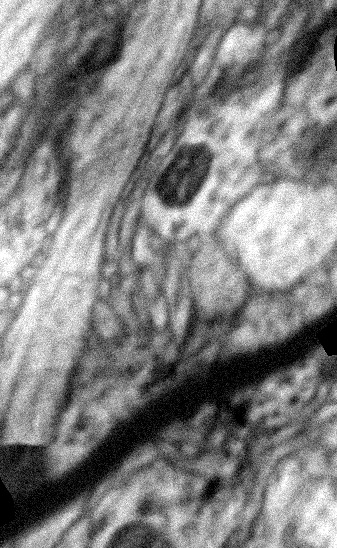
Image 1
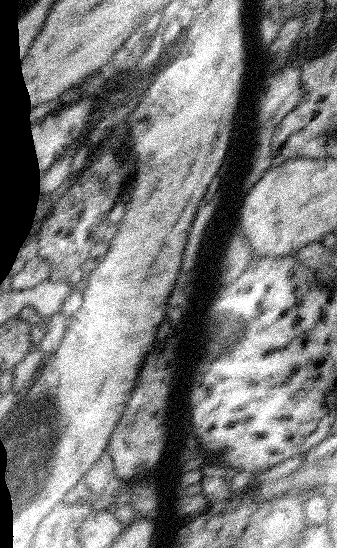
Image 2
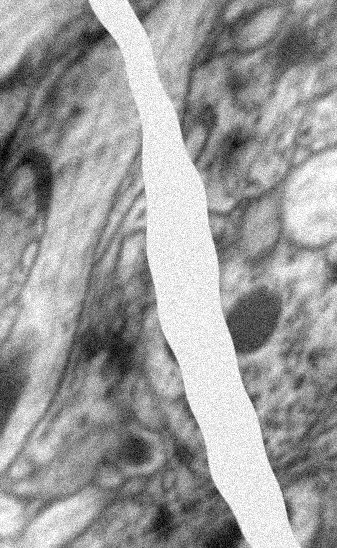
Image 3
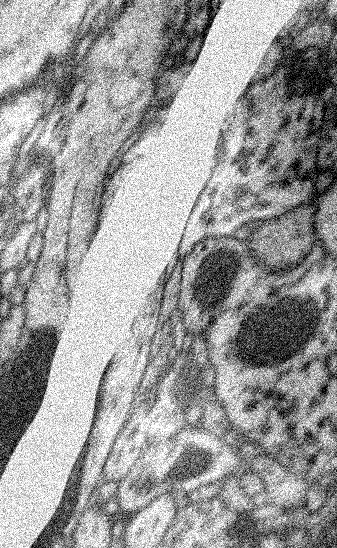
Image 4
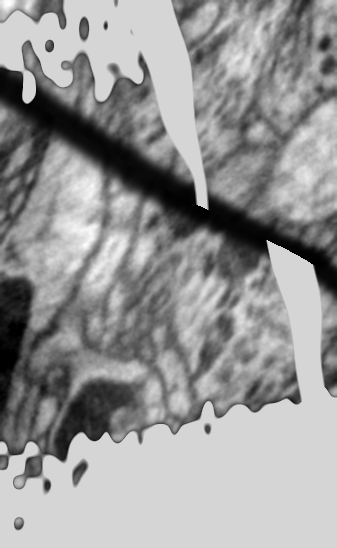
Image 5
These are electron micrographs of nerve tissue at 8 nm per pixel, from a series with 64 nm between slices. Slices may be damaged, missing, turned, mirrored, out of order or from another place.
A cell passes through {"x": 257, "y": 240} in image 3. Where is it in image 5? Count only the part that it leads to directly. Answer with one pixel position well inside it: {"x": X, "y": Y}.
{"x": 221, "y": 192}

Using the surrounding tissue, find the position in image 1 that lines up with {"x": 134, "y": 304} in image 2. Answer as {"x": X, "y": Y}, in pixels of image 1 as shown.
{"x": 63, "y": 310}

